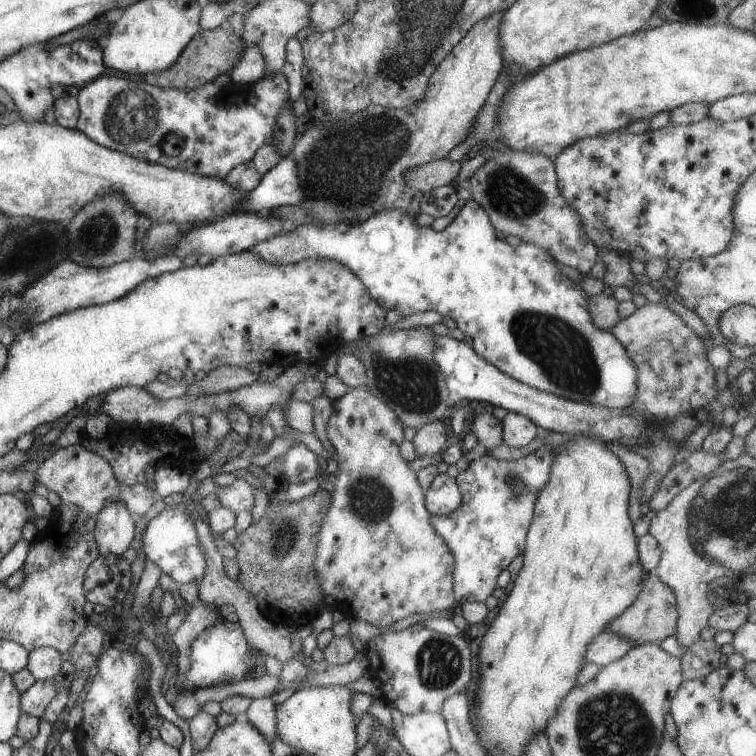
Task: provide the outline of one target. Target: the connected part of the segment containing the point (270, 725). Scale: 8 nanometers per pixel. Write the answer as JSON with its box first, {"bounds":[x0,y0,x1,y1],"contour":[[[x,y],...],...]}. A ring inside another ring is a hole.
{"bounds":[242,696,277,745],"contour":[[[270,696],[252,699],[251,704],[242,715],[242,719],[249,722],[270,745],[277,736],[275,706]]]}

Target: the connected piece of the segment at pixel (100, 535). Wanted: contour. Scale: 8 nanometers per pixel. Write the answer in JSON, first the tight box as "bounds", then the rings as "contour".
{"bounds":[94,502,135,555],"contour":[[[107,502],[95,515],[94,541],[100,555],[121,554],[129,548],[135,534],[132,514],[121,502]]]}

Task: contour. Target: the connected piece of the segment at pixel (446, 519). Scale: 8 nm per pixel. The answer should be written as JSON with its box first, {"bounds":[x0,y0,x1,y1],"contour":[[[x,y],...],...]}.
{"bounds":[429,444,555,605],"contour":[[[542,444],[516,460],[482,455],[464,464],[455,484],[461,495],[459,506],[443,516],[429,515],[429,524],[453,553],[453,596],[457,605],[484,602],[496,587],[497,575],[525,550],[525,537],[533,516],[533,504],[547,478],[555,447]]]}

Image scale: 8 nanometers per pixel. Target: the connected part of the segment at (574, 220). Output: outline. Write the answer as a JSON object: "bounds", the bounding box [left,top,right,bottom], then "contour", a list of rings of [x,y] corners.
{"bounds":[466,151,599,276],"contour":[[[495,151],[468,178],[466,187],[471,199],[487,214],[494,230],[547,250],[556,262],[575,268],[582,276],[588,275],[593,264],[599,261],[596,246],[583,232],[579,216],[557,190],[554,162],[544,154]]]}

